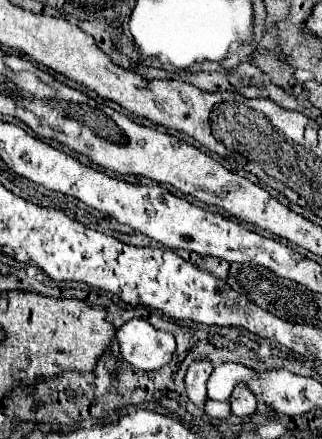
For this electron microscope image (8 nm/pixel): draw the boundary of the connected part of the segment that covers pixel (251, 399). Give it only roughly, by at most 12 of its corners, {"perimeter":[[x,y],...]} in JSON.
{"perimeter":[[236,384],[230,396],[234,416],[252,416],[258,398],[246,384]]}

